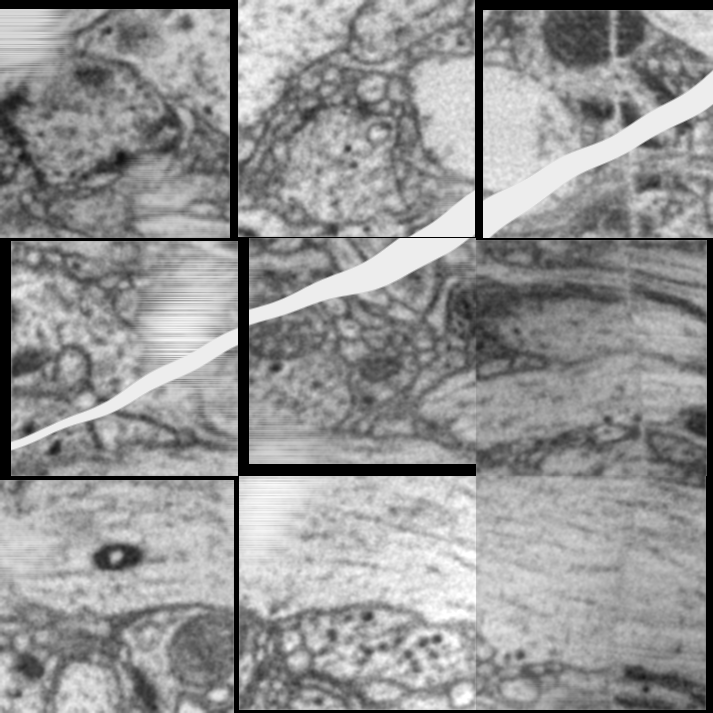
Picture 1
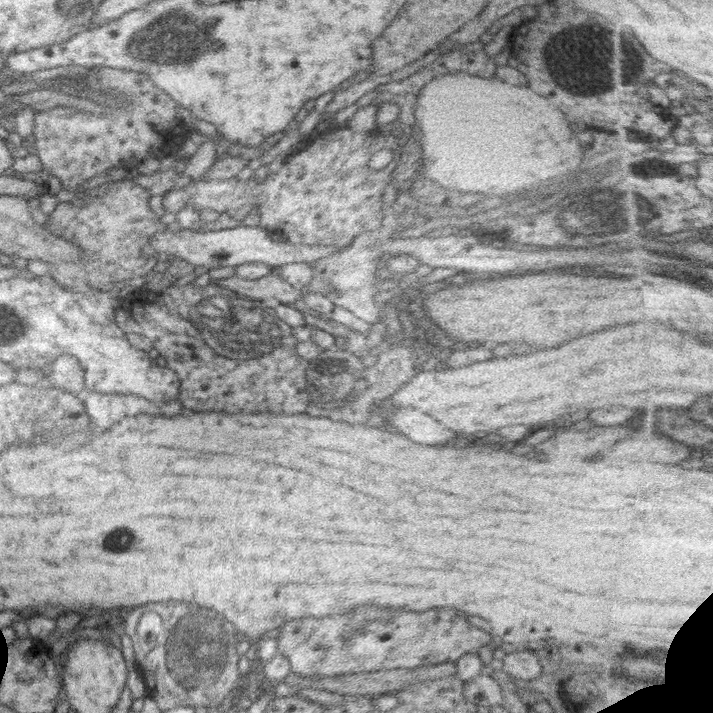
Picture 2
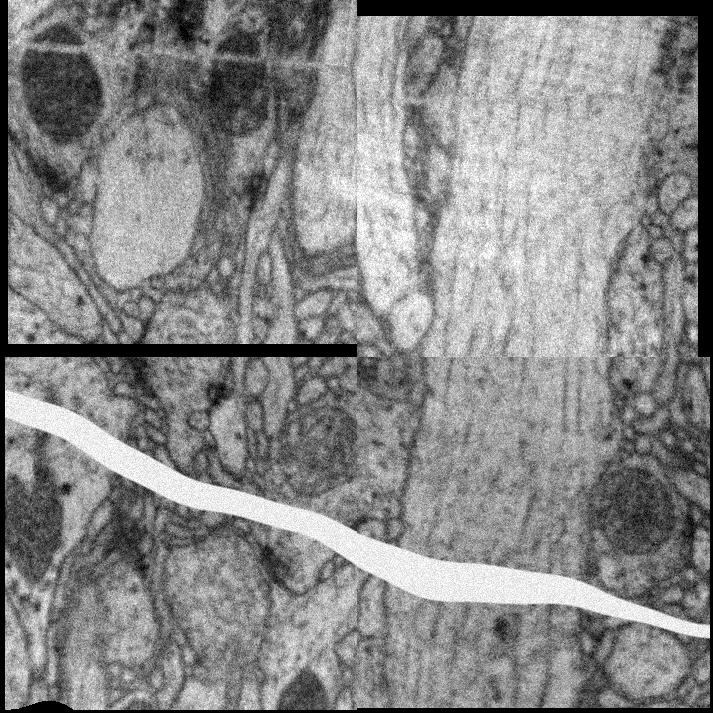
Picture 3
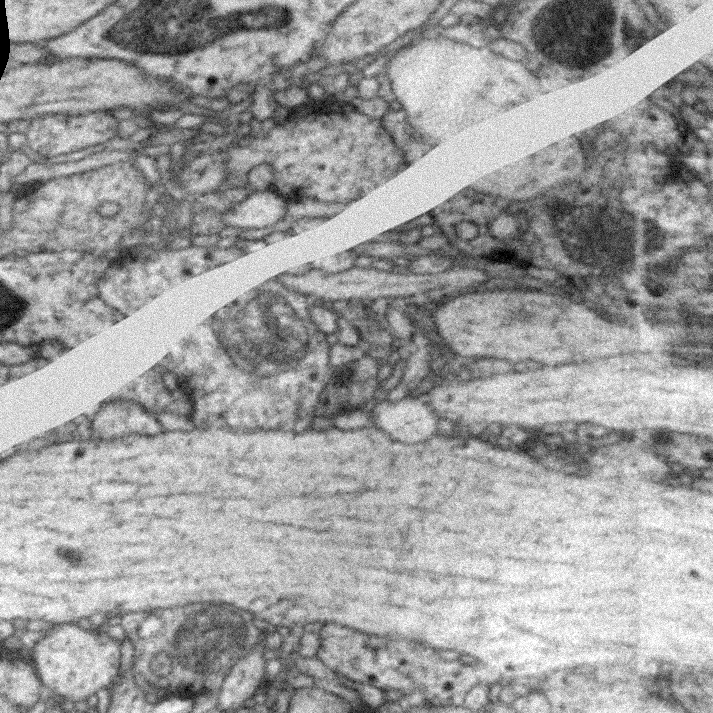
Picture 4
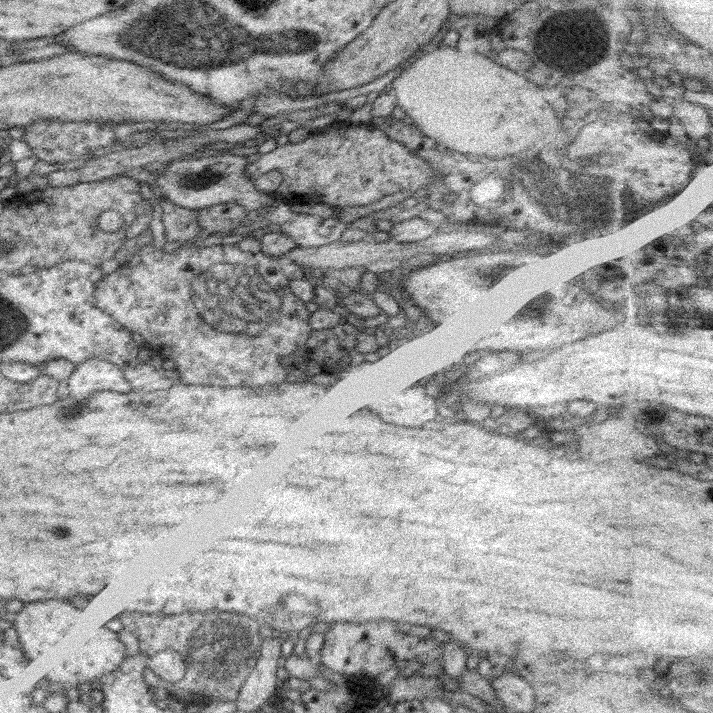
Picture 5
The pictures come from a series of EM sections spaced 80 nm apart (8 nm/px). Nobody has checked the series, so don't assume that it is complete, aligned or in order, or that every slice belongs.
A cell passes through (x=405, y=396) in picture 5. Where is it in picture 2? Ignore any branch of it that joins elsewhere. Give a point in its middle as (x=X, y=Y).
(x=418, y=427)

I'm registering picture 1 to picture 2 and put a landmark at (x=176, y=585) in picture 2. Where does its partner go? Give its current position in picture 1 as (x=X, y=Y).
(x=176, y=594)

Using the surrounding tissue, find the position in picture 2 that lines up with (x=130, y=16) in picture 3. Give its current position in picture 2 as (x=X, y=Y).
(x=655, y=122)

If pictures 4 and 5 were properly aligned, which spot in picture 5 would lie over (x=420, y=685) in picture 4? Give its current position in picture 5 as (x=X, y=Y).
(x=402, y=666)

